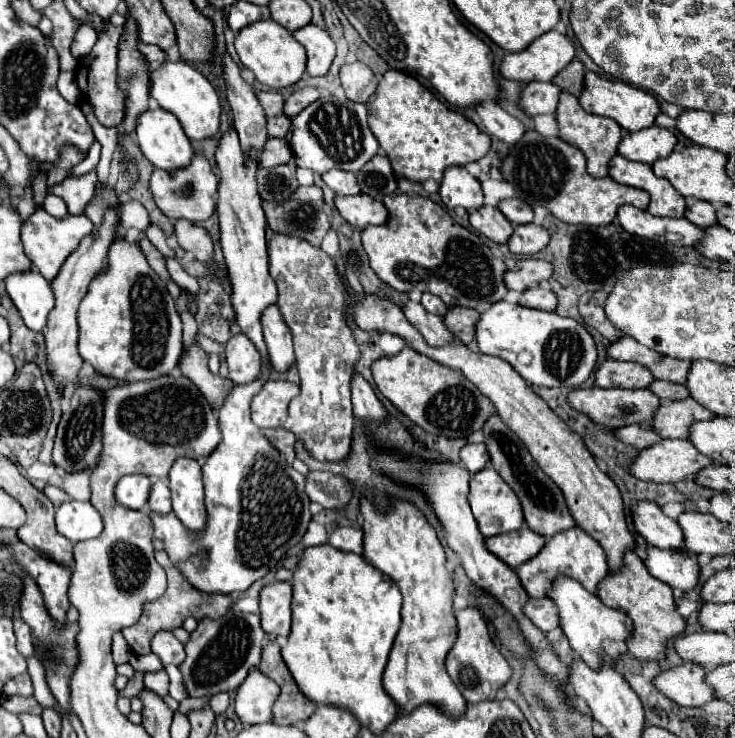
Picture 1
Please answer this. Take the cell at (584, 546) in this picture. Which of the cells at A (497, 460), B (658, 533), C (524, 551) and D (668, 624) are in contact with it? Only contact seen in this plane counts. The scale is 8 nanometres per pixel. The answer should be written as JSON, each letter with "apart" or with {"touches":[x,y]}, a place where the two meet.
{"A":{"touches":[561,531]},"B":"apart","C":{"touches":[531,557]},"D":{"touches":[600,582]}}

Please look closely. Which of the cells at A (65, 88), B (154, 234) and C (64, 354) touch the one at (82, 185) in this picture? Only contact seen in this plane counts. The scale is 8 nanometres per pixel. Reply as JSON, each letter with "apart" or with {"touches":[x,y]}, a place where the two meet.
{"A":"apart","B":"apart","C":{"touches":[91,200]}}

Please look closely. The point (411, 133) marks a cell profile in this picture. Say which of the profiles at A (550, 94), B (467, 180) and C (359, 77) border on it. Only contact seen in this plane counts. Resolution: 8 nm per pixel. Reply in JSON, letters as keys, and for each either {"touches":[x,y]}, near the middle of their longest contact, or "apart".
{"A":"apart","B":{"touches":[449,167]},"C":{"touches":[374,92]}}

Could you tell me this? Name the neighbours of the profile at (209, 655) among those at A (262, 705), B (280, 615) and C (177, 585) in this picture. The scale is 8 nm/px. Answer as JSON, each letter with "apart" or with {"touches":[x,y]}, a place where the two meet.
{"A":{"touches":[243,679]},"B":{"touches":[261,625]},"C":{"touches":[214,617]}}

